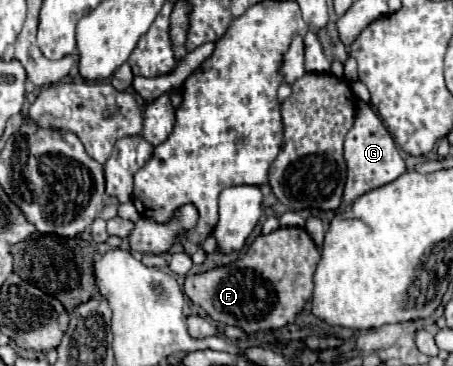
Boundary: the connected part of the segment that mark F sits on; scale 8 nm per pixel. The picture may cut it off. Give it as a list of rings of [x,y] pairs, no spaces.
[[[280,227],[270,235],[256,237],[248,251],[230,265],[188,275],[184,293],[218,323],[236,325],[246,333],[280,329],[296,321],[298,313],[304,309],[302,297],[304,305],[312,299],[312,277],[318,261],[320,251],[306,229]]]

